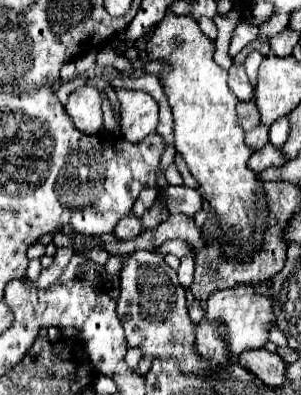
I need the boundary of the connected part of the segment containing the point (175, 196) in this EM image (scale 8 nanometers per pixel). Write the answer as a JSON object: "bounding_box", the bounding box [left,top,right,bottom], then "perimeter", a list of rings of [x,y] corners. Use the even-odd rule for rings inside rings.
{"bounding_box":[166,186,202,216],"perimeter":[[[168,186],[166,188],[166,206],[170,214],[182,212],[188,216],[194,216],[198,210],[202,210],[202,194],[198,190],[186,188],[186,186]]]}

